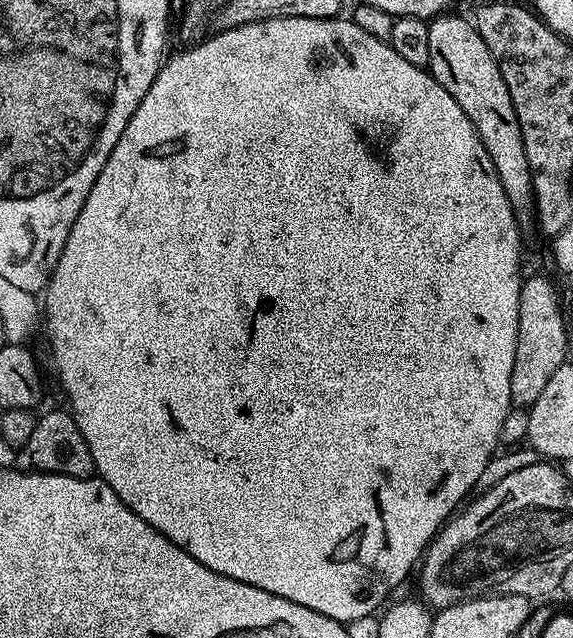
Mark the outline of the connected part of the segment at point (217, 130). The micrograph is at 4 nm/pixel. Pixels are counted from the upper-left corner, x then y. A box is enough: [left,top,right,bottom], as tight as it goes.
[45,18,524,622]

